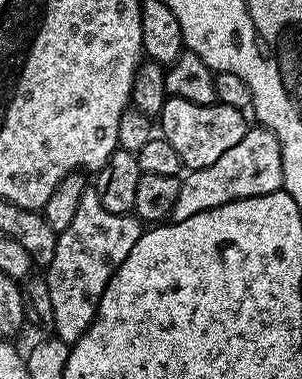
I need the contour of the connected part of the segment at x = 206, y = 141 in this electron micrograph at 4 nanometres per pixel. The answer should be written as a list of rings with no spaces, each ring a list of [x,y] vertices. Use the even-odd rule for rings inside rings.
[[[171,96],[166,99],[162,107],[160,123],[162,123],[161,135],[170,143],[172,150],[180,154],[183,165],[187,169],[212,166],[220,154],[232,150],[244,138],[248,127],[247,117],[240,110],[223,104],[197,104],[196,102],[184,102],[184,98]]]

